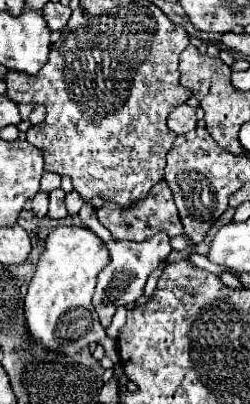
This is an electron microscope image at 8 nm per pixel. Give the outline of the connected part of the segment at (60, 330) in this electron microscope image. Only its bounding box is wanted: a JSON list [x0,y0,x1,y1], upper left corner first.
[25,226,120,364]

